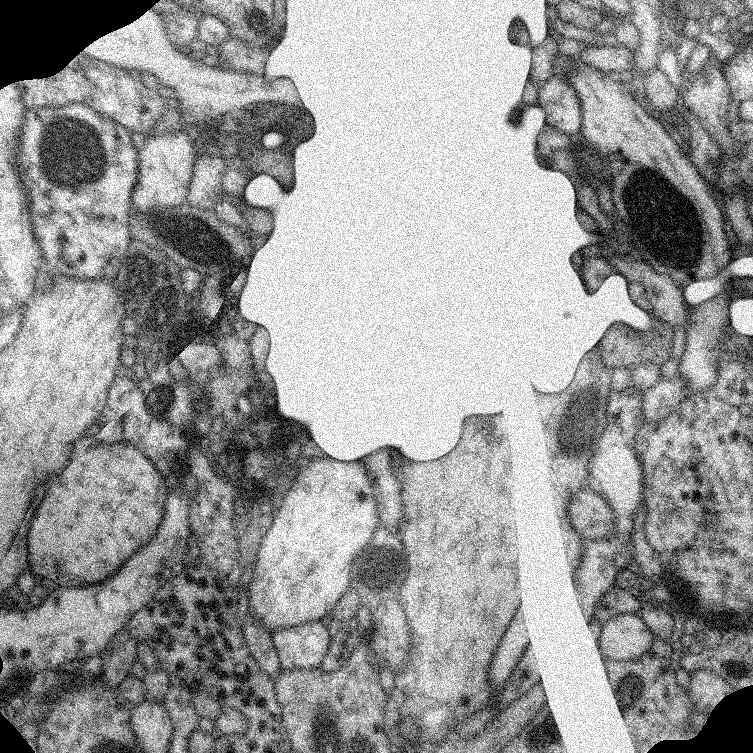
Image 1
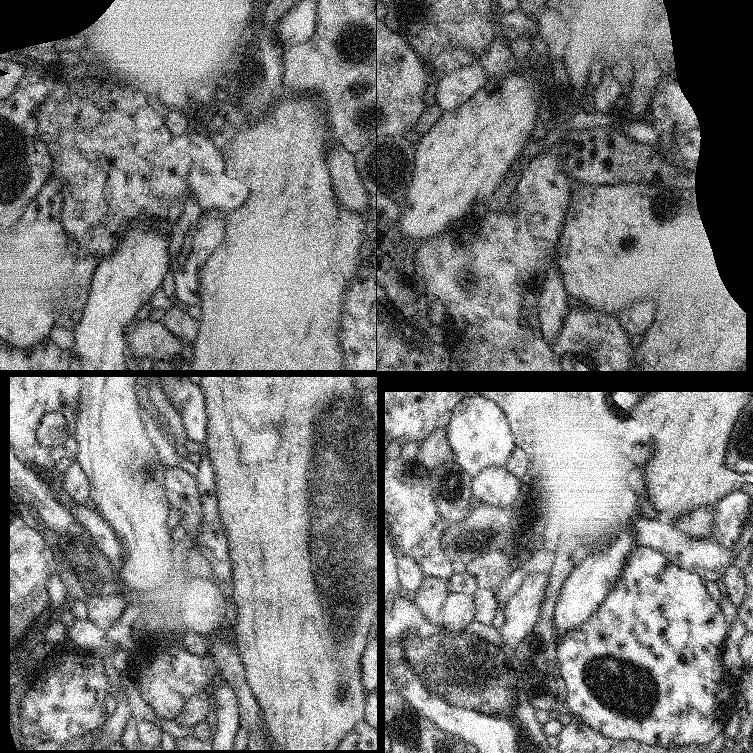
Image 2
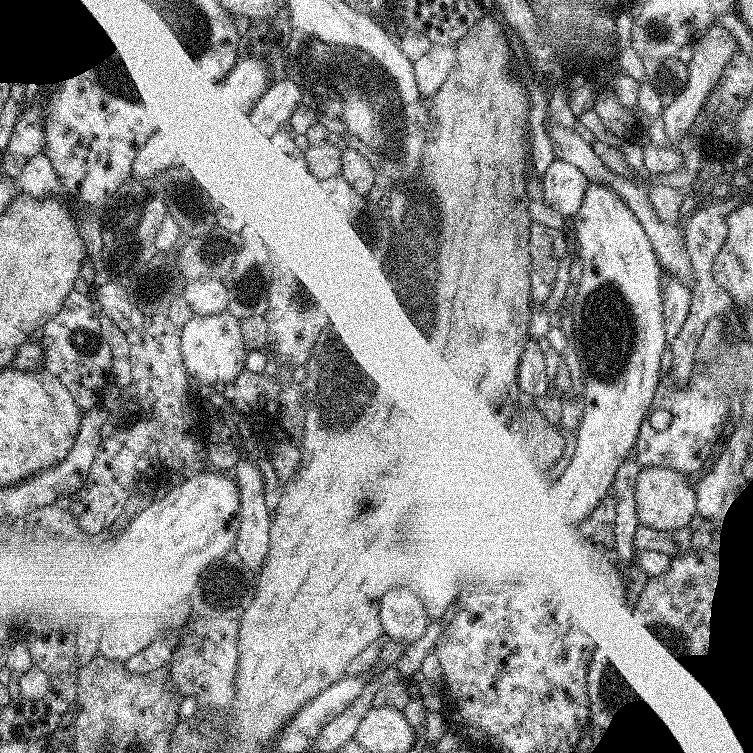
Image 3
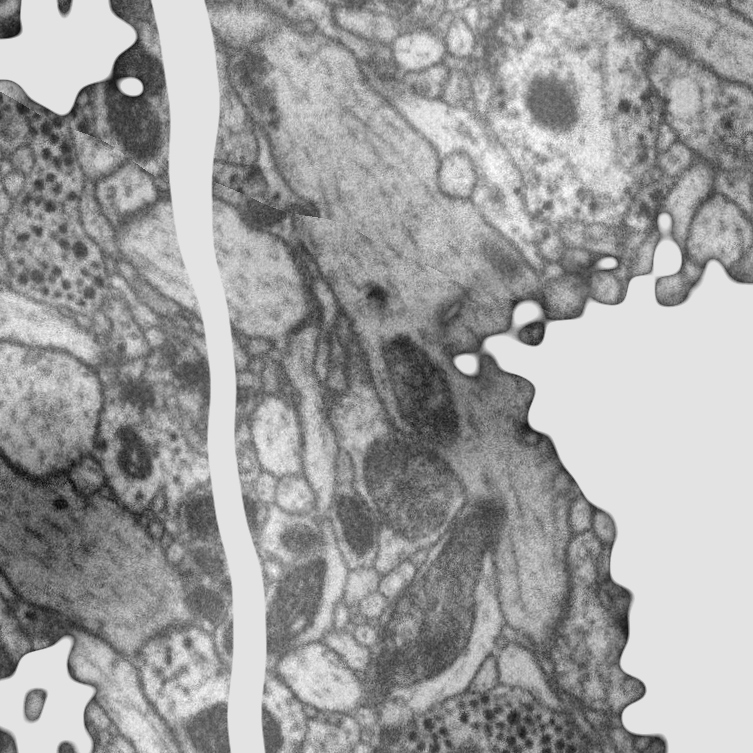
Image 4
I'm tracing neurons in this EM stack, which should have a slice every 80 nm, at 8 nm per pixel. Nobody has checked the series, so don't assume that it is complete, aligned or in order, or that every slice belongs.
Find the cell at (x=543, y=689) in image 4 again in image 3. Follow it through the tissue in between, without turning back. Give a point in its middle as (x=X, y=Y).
(x=428, y=72)

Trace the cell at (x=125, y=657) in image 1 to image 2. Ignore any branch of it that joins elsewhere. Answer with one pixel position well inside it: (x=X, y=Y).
(x=647, y=66)

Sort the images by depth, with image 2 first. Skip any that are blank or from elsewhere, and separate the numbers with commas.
2, 3, 1, 4

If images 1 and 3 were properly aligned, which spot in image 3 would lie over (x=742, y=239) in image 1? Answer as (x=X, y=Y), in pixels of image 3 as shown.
(x=669, y=383)

